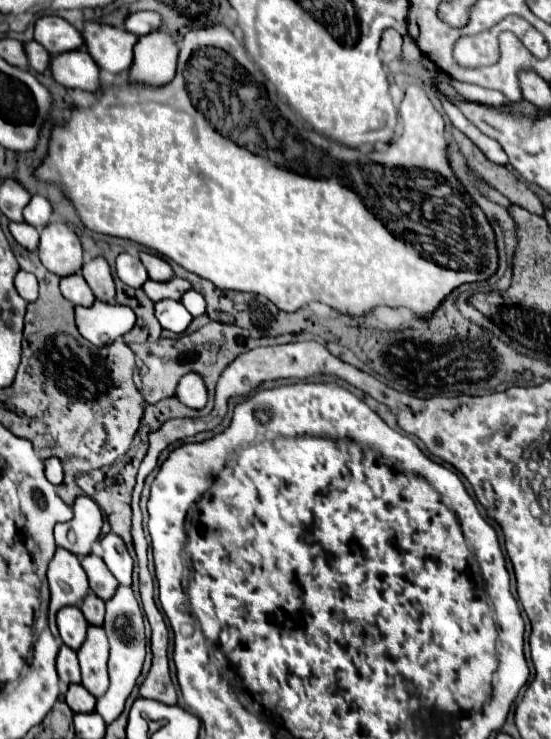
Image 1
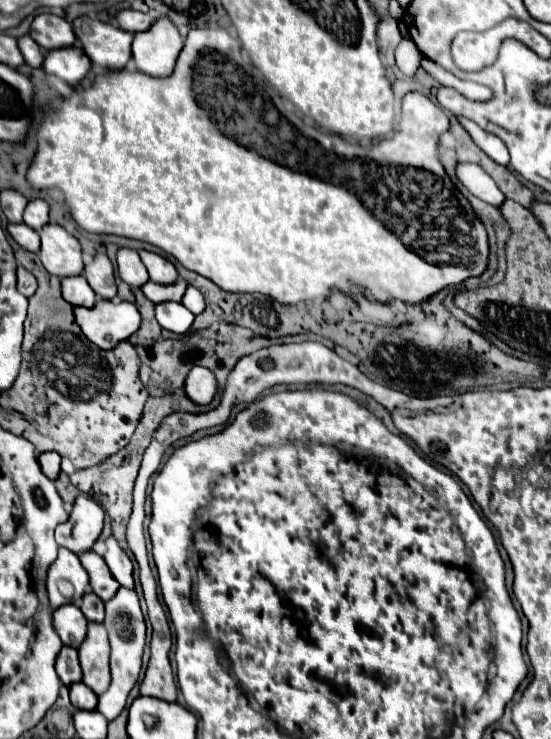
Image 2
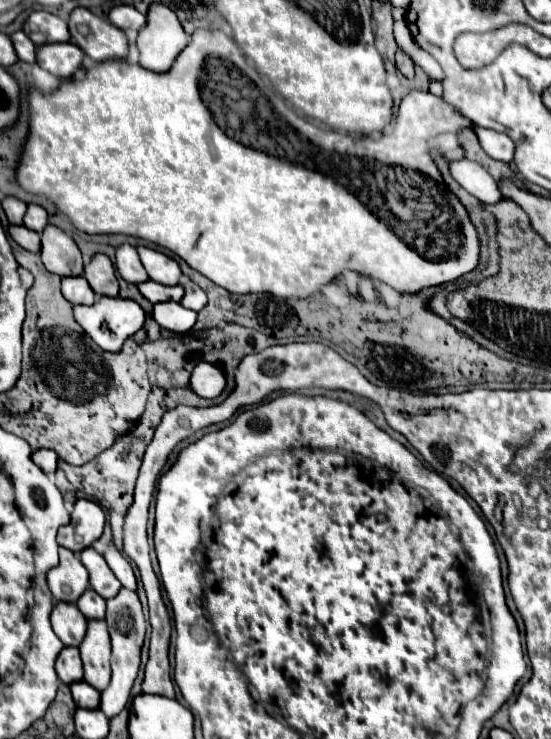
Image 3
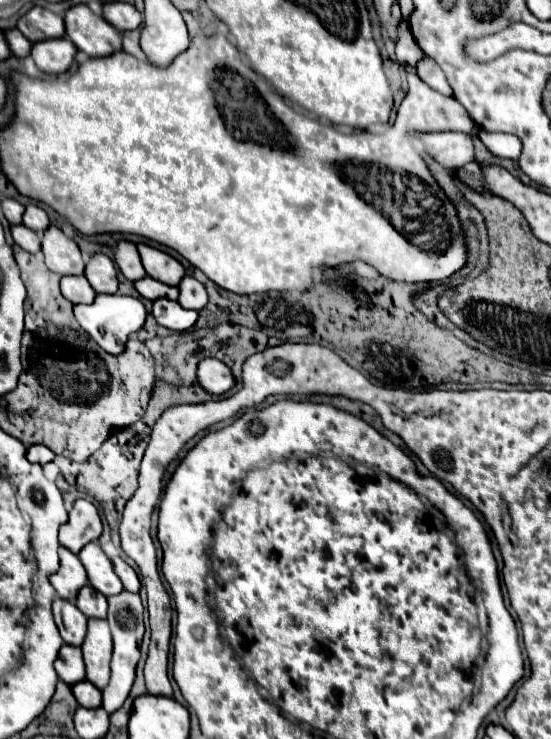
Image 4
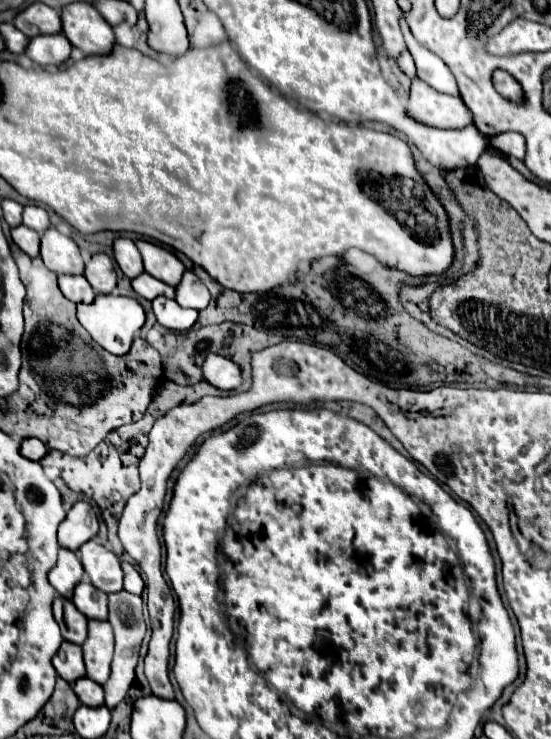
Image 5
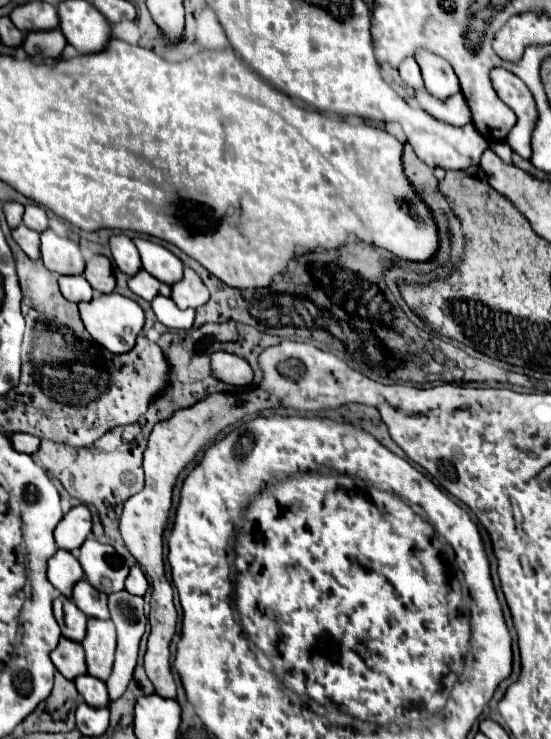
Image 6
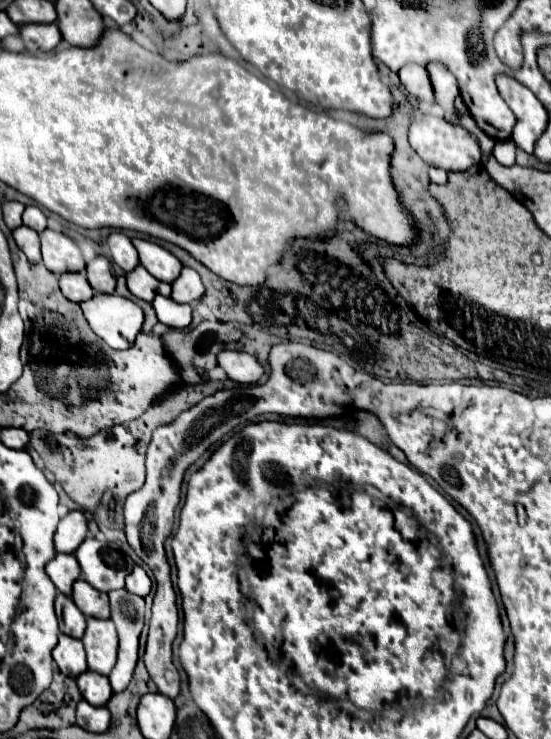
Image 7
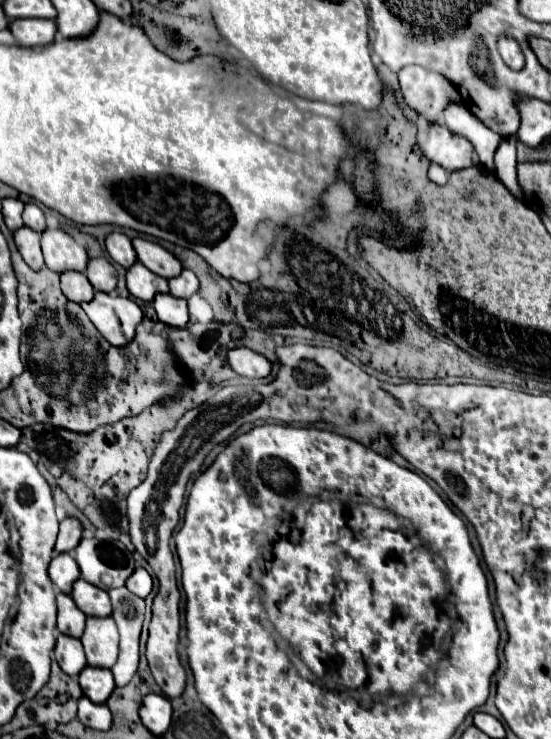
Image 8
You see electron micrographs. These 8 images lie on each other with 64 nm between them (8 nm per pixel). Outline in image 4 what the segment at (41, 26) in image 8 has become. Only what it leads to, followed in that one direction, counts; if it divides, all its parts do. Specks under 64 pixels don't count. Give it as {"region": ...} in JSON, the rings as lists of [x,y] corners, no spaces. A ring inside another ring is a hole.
{"region":[[[50,38],[32,44],[32,60],[46,74],[62,74],[74,64],[76,46],[66,38]]]}

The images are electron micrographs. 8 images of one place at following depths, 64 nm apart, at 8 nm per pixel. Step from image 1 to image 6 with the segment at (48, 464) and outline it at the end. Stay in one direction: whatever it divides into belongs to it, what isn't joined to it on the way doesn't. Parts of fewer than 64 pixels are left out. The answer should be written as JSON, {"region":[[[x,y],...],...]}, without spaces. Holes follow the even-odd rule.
{"region":[[[16,432],[12,436],[8,436],[12,442],[12,448],[16,452],[24,452],[24,454],[34,454],[38,450],[38,438],[24,434],[24,432]]]}

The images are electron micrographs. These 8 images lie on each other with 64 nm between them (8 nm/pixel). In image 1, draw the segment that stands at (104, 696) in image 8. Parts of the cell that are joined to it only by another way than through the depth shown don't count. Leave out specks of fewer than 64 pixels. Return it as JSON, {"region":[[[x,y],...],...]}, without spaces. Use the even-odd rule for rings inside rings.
{"region":[[[82,684],[68,686],[66,702],[74,712],[94,712],[94,706],[96,706],[96,698]]]}

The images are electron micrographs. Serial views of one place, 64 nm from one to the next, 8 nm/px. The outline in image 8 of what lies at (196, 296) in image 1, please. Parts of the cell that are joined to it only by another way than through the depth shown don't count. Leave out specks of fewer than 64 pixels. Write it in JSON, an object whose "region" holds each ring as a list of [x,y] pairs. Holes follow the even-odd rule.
{"region":[[[182,270],[180,276],[176,278],[168,278],[168,286],[170,286],[170,294],[176,298],[184,298],[188,300],[196,290],[198,290],[198,278],[192,270]]]}

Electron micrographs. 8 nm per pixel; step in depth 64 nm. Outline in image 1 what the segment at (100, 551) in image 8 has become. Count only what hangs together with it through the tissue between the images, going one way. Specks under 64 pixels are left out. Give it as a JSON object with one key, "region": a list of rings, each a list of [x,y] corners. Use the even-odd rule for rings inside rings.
{"region":[[[88,554],[82,558],[84,564],[84,572],[88,572],[88,580],[90,580],[90,590],[100,596],[102,600],[110,600],[118,588],[116,578],[108,572],[104,560],[100,556]]]}

